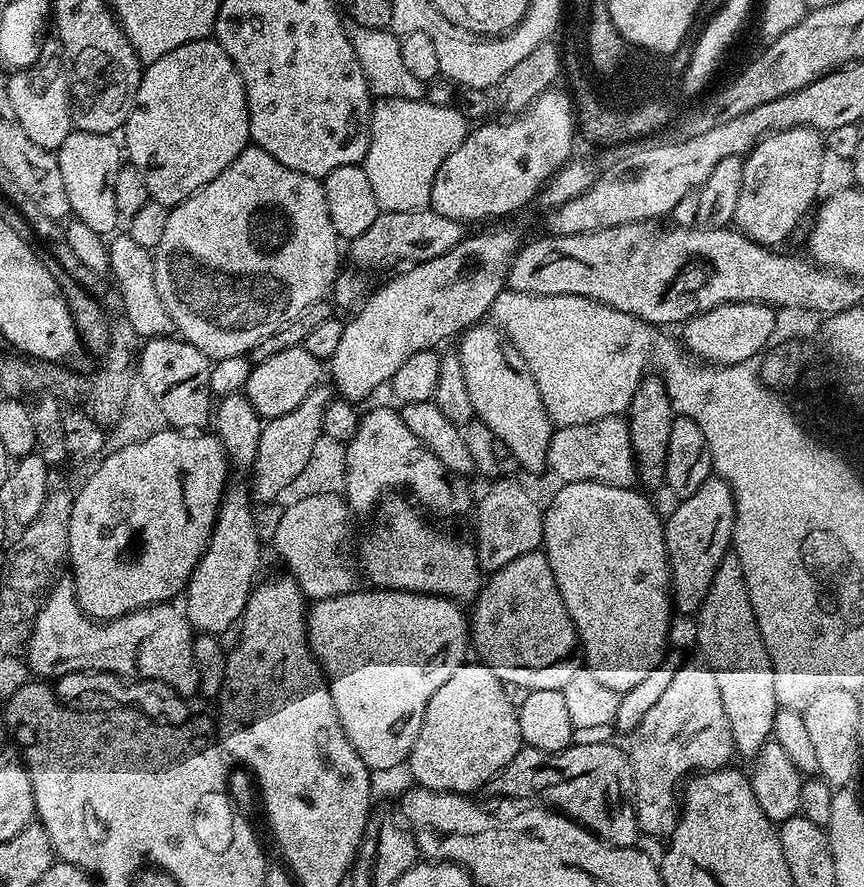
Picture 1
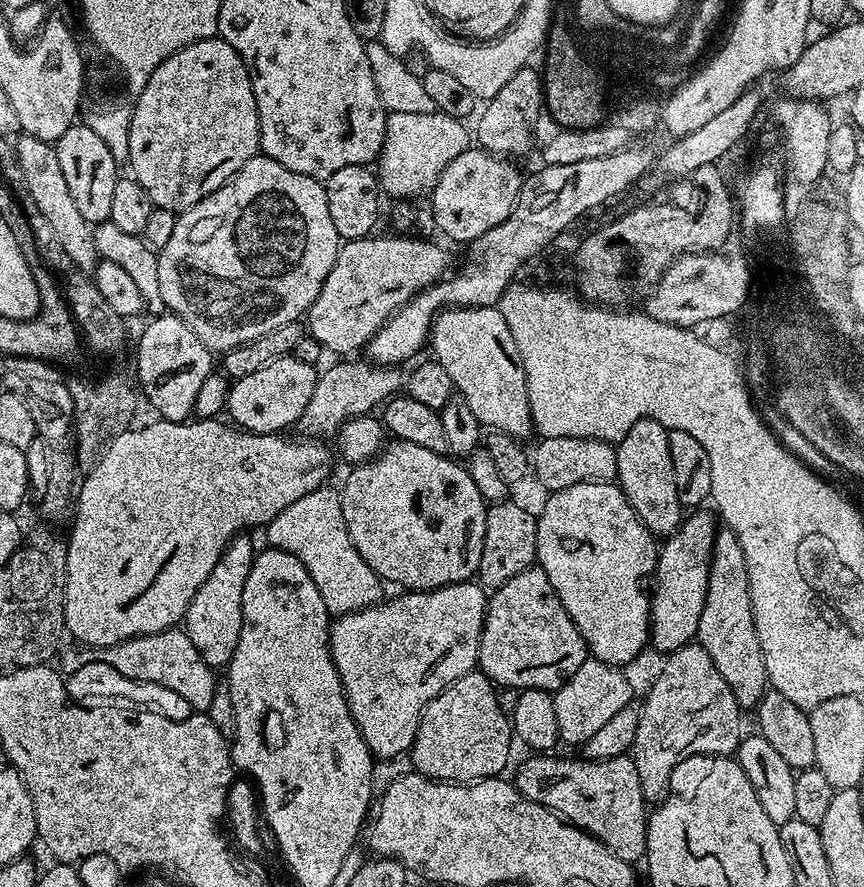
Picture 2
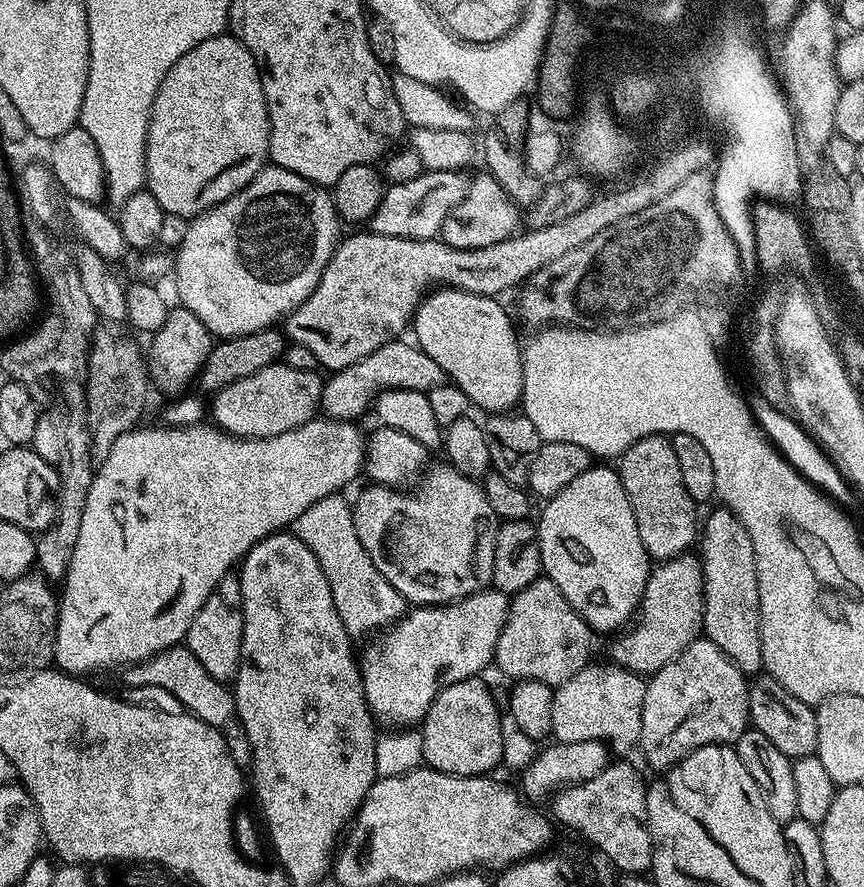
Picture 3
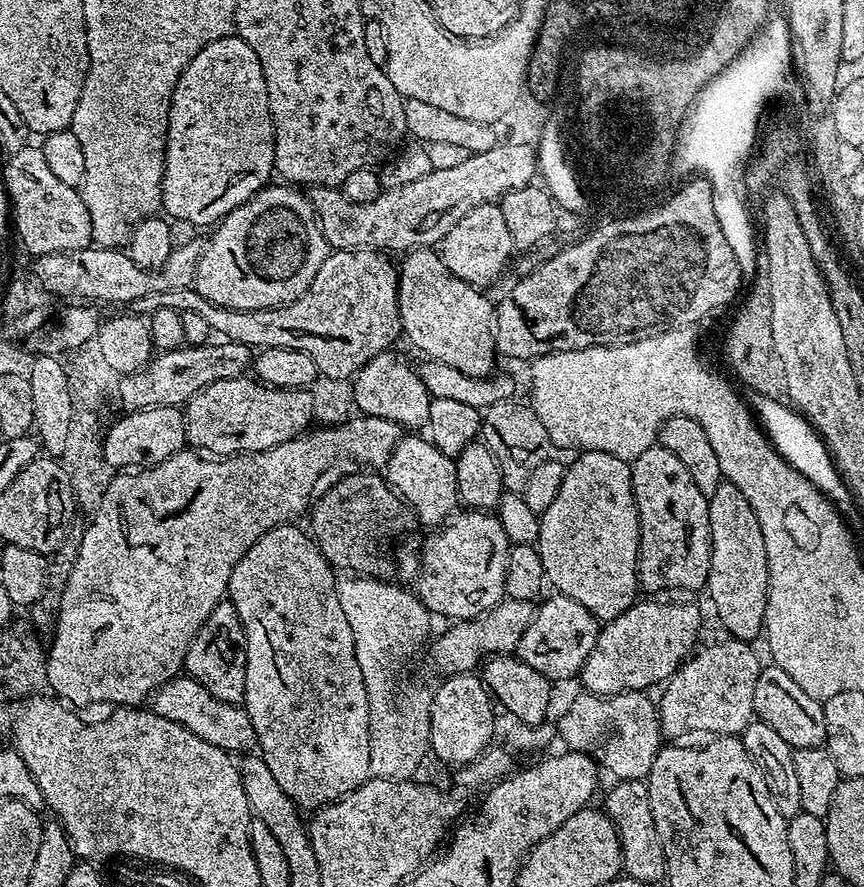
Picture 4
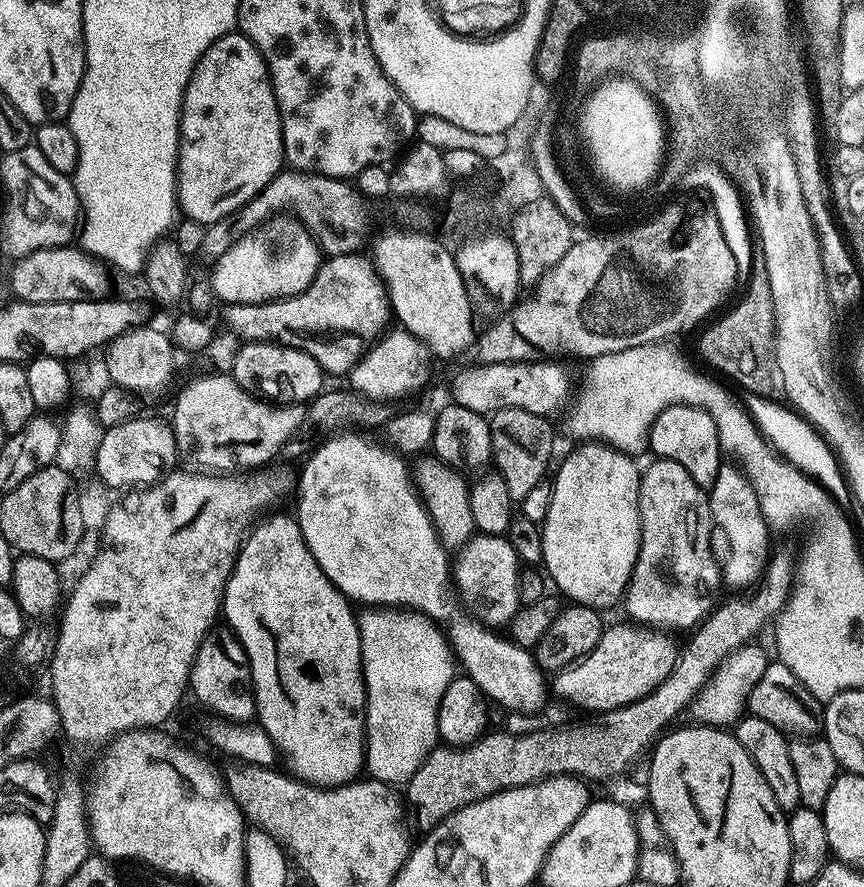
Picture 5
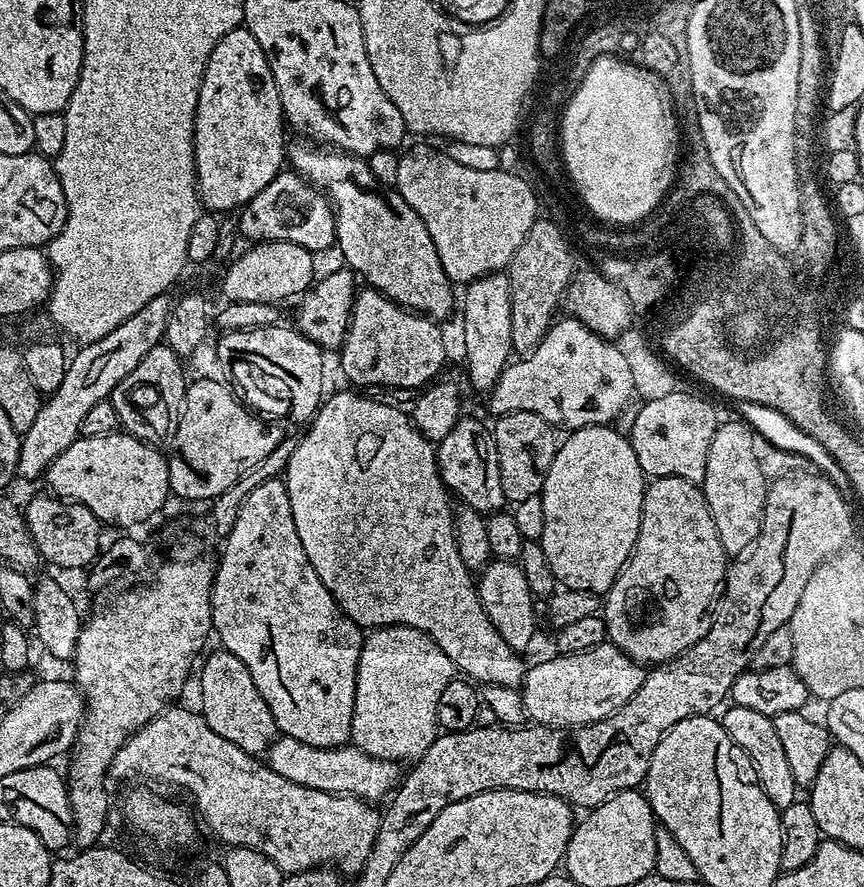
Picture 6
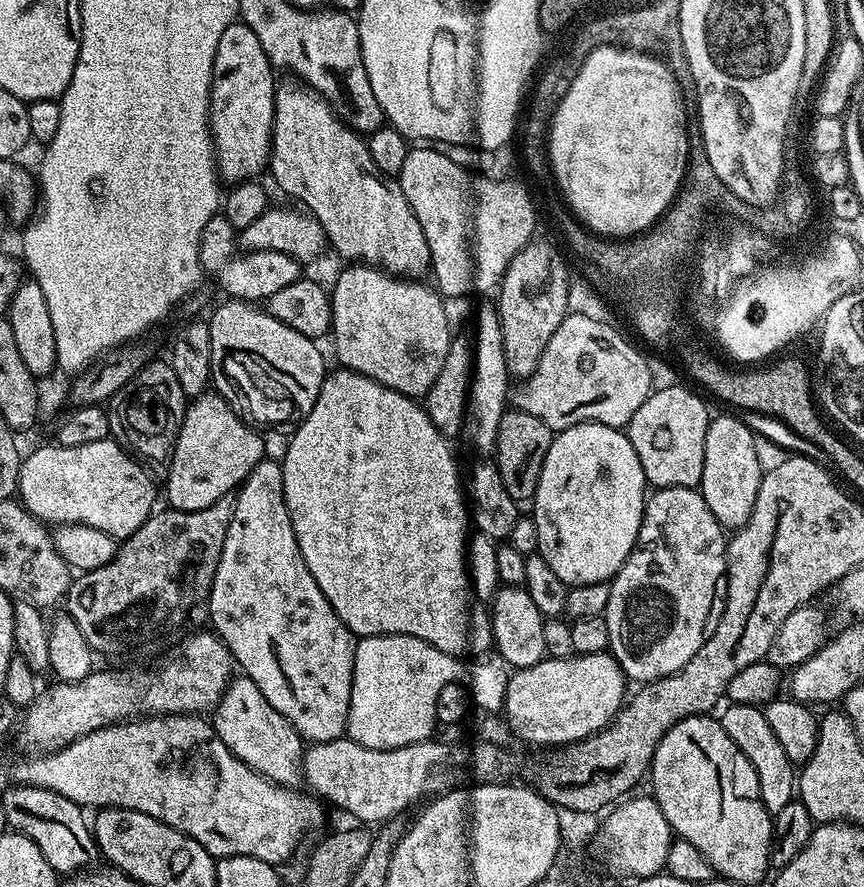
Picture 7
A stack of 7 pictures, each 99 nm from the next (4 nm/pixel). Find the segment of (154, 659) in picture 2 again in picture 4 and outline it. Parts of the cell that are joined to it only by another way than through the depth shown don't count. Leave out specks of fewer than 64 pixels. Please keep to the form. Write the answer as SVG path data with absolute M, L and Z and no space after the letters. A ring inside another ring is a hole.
M190 675L175 676L160 685L151 697L150 708L162 718L170 718L174 722L184 724L186 730L198 734L200 738L206 738L206 742L218 746L223 752L245 754L251 753L257 747L254 726L243 707L214 698L214 694L210 694L210 690L202 686L202 682Z

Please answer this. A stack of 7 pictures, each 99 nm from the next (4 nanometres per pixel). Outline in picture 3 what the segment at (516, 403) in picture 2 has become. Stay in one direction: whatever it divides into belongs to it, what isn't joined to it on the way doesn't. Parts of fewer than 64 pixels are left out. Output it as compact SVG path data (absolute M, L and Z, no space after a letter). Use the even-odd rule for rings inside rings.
M441 287L439 290L433 291L431 294L425 295L420 302L420 307L416 309L414 317L414 329L416 328L415 343L426 354L430 354L430 358L434 358L434 362L438 362L438 366L445 373L445 375L467 394L469 401L473 405L476 404L480 408L485 408L485 413L495 414L498 412L507 412L515 409L521 403L524 394L524 357L522 355L521 341L516 341L516 332L512 329L512 320L508 317L506 309L500 305L499 299L491 296L479 296L473 292L464 292L461 288L446 288Z

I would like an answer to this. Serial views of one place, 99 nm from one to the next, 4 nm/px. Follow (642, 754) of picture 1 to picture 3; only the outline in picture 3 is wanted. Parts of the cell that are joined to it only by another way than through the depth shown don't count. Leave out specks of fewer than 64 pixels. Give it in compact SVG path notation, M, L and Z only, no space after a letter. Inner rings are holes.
M691 640L647 681L639 747L644 748L649 766L667 770L695 748L735 742L750 727L749 687L746 673L715 642Z

